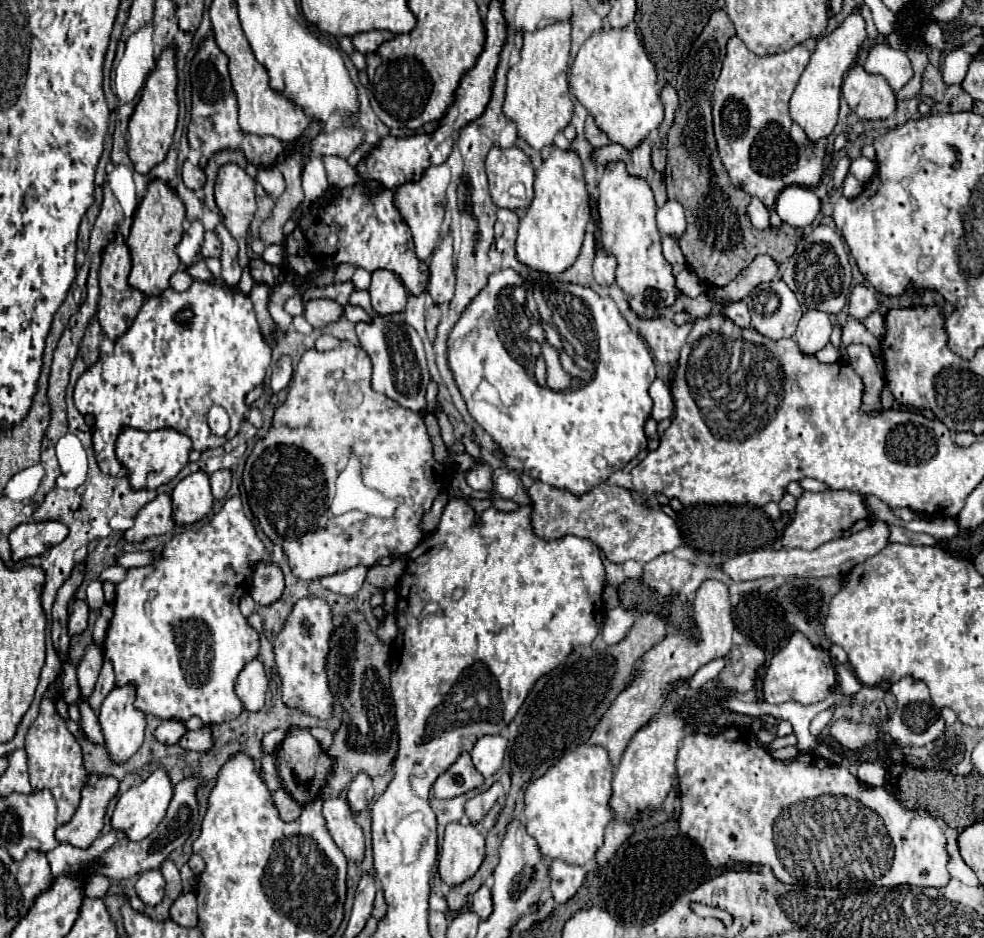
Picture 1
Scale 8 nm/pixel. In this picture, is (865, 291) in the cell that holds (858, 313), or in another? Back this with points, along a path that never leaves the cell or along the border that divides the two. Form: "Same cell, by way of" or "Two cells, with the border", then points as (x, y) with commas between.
Same cell, by way of (856, 301)

